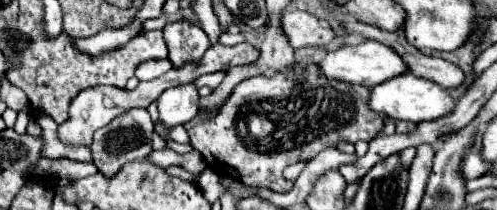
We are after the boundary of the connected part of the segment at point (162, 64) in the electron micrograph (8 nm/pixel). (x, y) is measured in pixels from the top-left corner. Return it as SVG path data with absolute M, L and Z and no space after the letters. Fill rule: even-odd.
M151 59L151 61L145 61L143 65L137 67L135 71L135 77L139 81L151 81L163 73L167 73L173 65L169 63L169 59Z

